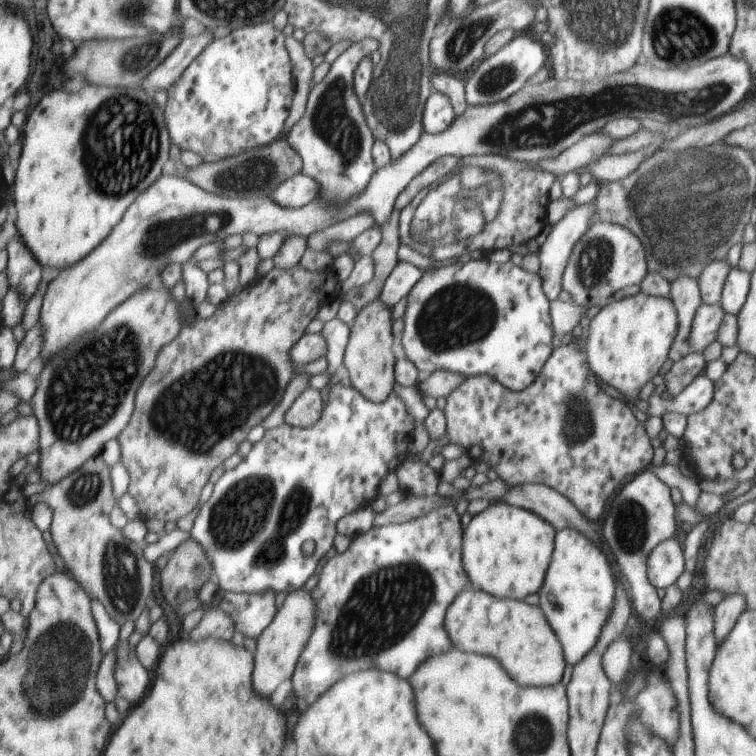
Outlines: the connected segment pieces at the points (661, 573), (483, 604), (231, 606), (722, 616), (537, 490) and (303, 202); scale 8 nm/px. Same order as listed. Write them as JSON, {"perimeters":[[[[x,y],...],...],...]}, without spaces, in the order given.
{"perimeters":[[[[677,538],[663,540],[654,548],[646,561],[646,572],[655,588],[673,585],[675,578],[683,572],[683,552]]],[[[470,587],[449,604],[444,628],[452,647],[493,657],[520,686],[554,686],[563,674],[562,649],[543,612],[521,599],[496,598]]],[[[226,593],[219,607],[234,620],[236,630],[244,635],[259,639],[271,625],[276,614],[274,593],[264,594]]],[[[739,594],[723,597],[721,602],[713,608],[715,650],[718,650],[718,646],[730,634],[744,609],[744,597]]],[[[536,483],[507,486],[501,502],[537,514],[543,521],[549,522],[556,532],[565,528],[577,529],[601,547],[597,525],[587,521],[561,493]]],[[[303,173],[280,180],[280,184],[274,188],[271,199],[274,204],[285,209],[297,209],[306,206],[318,198],[317,182]]]]}

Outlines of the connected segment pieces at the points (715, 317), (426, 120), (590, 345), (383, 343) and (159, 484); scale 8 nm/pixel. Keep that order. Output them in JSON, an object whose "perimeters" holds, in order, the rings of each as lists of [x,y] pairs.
{"perimeters":[[[[701,303],[692,319],[688,342],[691,350],[702,351],[716,340],[725,312],[717,305]]],[[[433,90],[427,98],[423,112],[423,133],[429,135],[443,133],[443,130],[446,130],[455,118],[449,100],[443,94]]],[[[639,291],[617,302],[610,300],[584,330],[587,366],[607,389],[632,402],[665,362],[677,328],[677,312],[669,296],[653,297]]],[[[373,300],[357,312],[356,317],[349,324],[349,339],[344,349],[342,364],[347,370],[351,387],[357,390],[367,401],[375,403],[386,402],[393,390],[393,354],[391,354],[391,320],[389,310],[381,301]]],[[[273,267],[263,278],[256,281],[254,284],[241,289],[241,292],[235,297],[228,297],[218,307],[217,312],[209,319],[200,319],[193,316],[188,320],[182,328],[182,332],[178,335],[176,340],[167,344],[160,352],[155,364],[154,370],[147,376],[143,384],[143,388],[139,388],[139,400],[135,406],[135,414],[132,417],[131,424],[123,430],[123,436],[119,436],[121,444],[119,444],[122,451],[121,462],[129,470],[130,481],[128,486],[128,494],[135,499],[139,510],[141,511],[140,518],[142,520],[160,519],[161,521],[177,522],[179,518],[191,514],[195,510],[195,506],[199,504],[199,498],[203,494],[203,488],[207,486],[209,478],[215,472],[215,462],[217,466],[225,464],[227,458],[231,458],[233,454],[239,450],[241,442],[245,442],[249,438],[249,432],[255,426],[262,425],[262,423],[272,414],[271,410],[278,407],[285,395],[285,386],[291,378],[291,360],[289,358],[289,351],[303,334],[305,330],[305,322],[309,324],[311,318],[315,316],[317,308],[319,308],[319,296],[317,290],[313,288],[311,280],[309,280],[308,272],[299,272],[299,270],[284,270]]]]}

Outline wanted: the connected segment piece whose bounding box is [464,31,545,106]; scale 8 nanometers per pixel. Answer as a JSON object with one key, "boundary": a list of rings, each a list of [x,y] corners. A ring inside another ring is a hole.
{"boundary":[[[532,32],[515,34],[514,38],[496,54],[485,57],[481,64],[473,70],[469,80],[464,82],[466,105],[491,105],[510,99],[543,62],[545,62],[543,48],[539,46],[539,42],[535,42]]]}

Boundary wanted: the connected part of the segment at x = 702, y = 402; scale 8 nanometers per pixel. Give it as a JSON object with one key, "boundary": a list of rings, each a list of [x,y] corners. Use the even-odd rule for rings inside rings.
{"boundary":[[[702,372],[693,378],[693,381],[687,384],[680,394],[665,400],[665,402],[659,402],[659,408],[655,406],[655,410],[651,414],[659,414],[661,417],[664,412],[672,411],[686,418],[707,407],[712,400],[713,390],[714,382],[706,378]]]}

